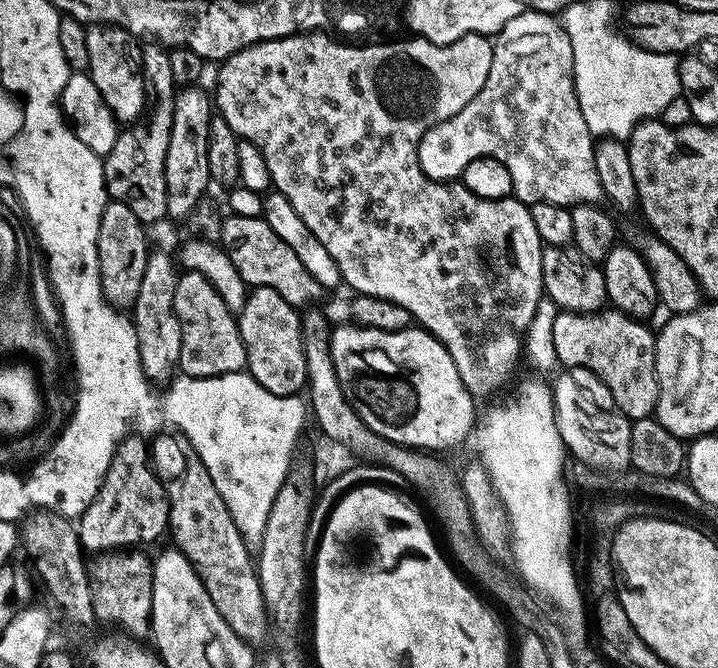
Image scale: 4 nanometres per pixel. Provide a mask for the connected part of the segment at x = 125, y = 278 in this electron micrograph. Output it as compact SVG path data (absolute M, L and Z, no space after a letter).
M109 199L98 226L98 266L104 296L121 310L131 309L135 305L138 290L142 287L142 274L146 274L150 245L144 232L147 232L146 225L140 221L138 214L134 214L134 210L130 210L130 206Z

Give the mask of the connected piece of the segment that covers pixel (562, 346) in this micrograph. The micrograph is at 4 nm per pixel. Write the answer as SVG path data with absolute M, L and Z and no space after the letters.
M560 310L554 318L554 350L558 350L560 364L568 370L585 368L593 372L612 395L611 403L631 421L652 416L660 393L656 373L656 337L653 329L644 324L647 323L635 316L615 310Z

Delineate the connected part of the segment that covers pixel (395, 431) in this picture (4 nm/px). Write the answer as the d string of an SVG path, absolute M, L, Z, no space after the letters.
M347 322L332 330L332 362L338 374L338 382L350 406L382 438L403 444L406 448L434 450L430 448L452 448L471 437L478 420L474 397L466 390L454 366L454 358L442 346L442 342L419 326L409 326L397 332L383 332L373 328L361 328L355 322Z

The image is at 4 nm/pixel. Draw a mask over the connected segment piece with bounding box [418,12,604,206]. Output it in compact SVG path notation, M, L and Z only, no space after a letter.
M523 12L518 18L510 18L502 30L495 33L492 45L490 74L474 98L454 118L435 124L422 138L418 146L418 162L432 180L452 182L463 177L466 166L474 158L489 156L498 158L506 170L510 170L515 199L523 204L538 202L555 204L595 204L604 192L595 170L596 144L592 131L582 118L574 86L574 50L570 38L555 15L547 12Z

